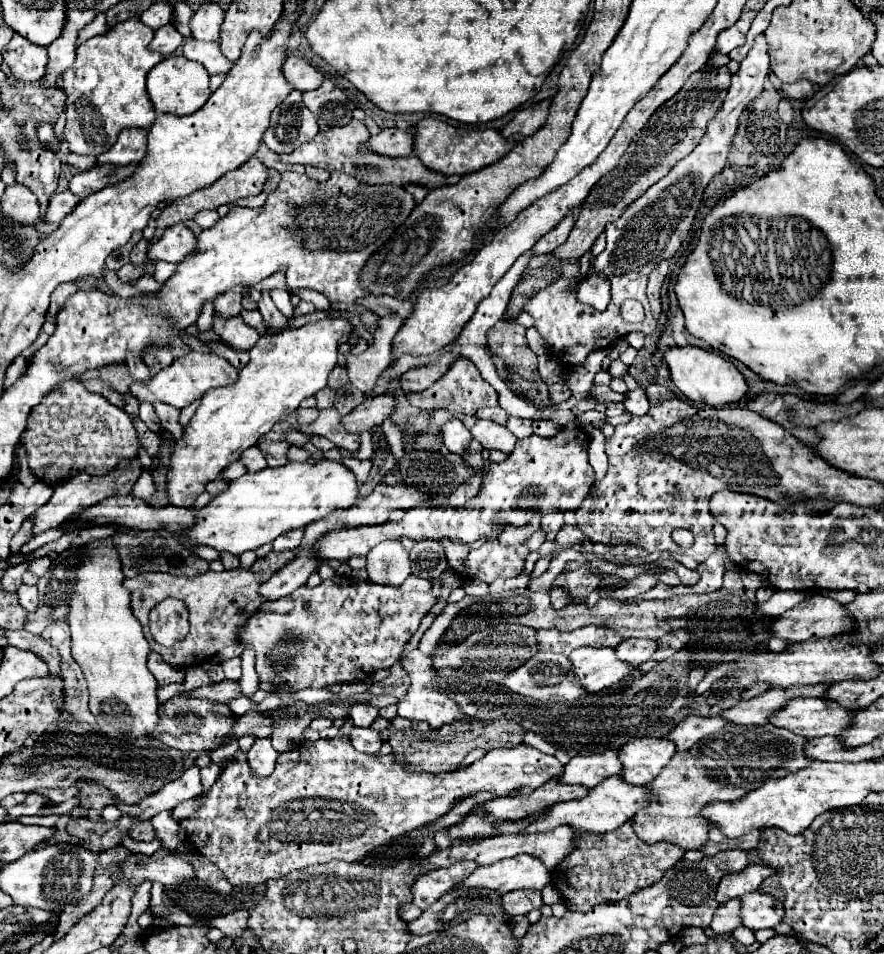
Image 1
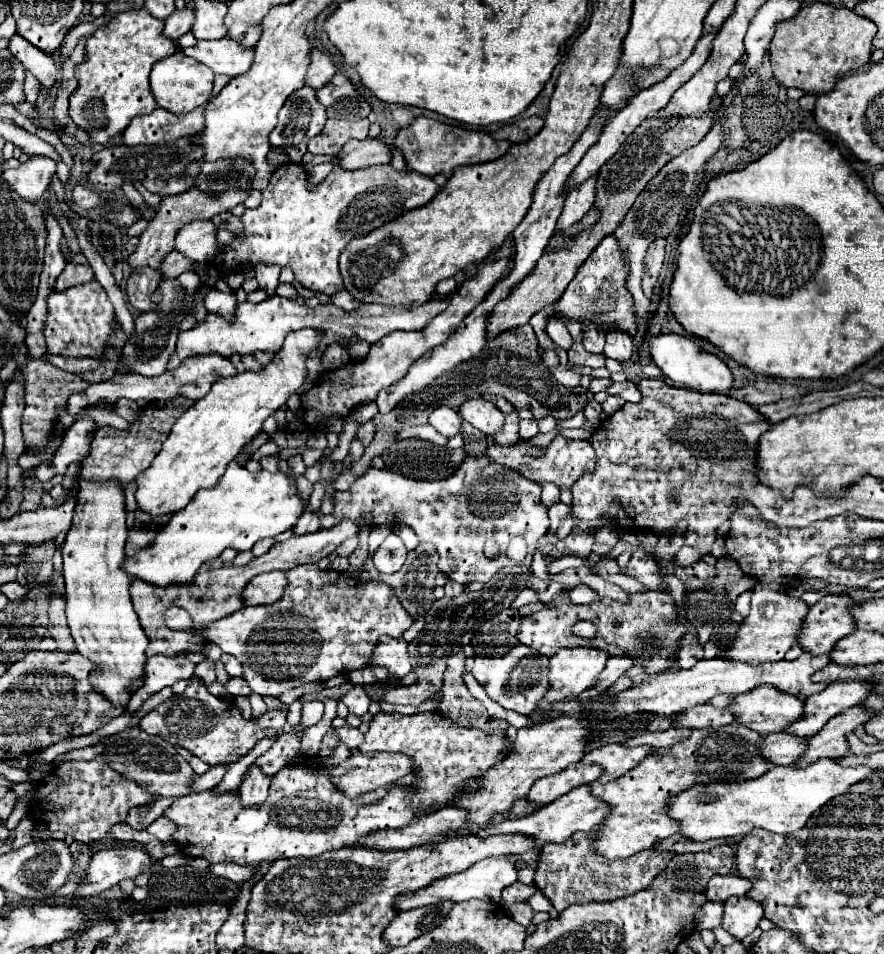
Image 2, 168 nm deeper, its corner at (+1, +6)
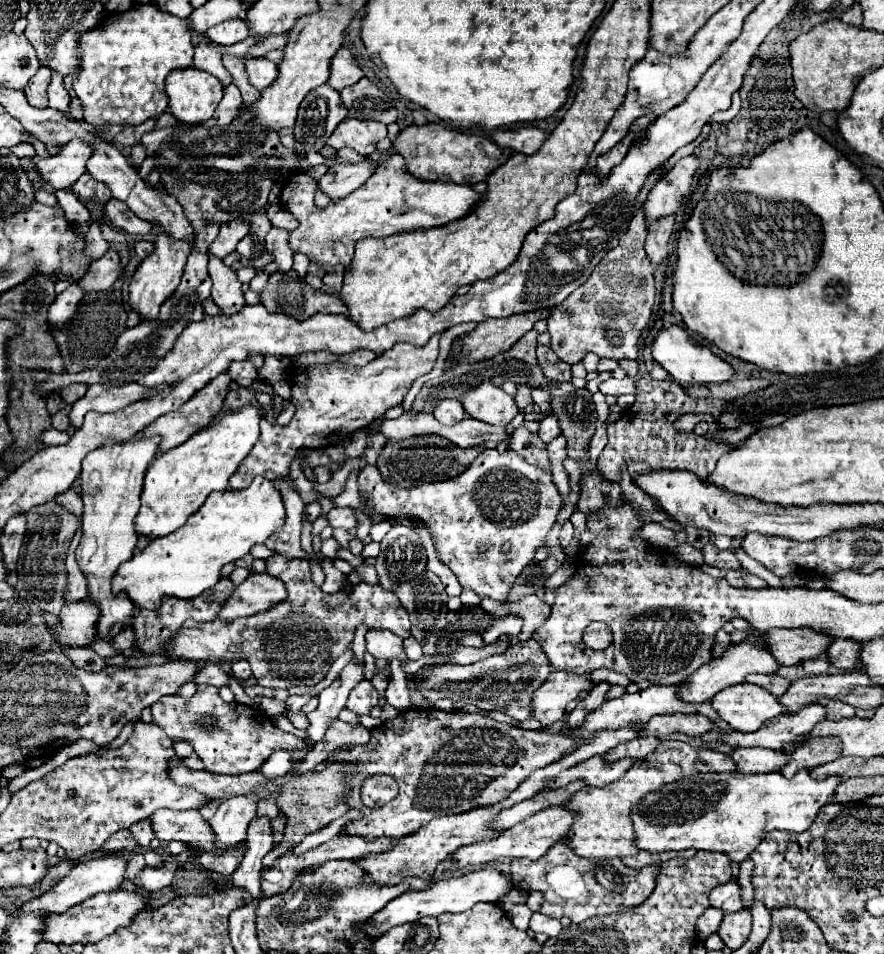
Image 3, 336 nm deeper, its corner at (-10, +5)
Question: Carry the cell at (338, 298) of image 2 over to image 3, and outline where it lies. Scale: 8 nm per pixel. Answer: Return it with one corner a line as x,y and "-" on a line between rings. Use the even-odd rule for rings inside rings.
295,271
273,273
269,285
261,291
261,303
269,311
285,313
295,319
307,319
315,313
345,313
347,305
337,295
323,291
311,291
303,279
295,277

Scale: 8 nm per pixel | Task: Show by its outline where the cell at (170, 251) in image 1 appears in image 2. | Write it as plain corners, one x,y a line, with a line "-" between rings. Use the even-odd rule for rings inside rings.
192,222
176,236
176,250
200,264
208,264
218,254
216,232
218,228
212,222

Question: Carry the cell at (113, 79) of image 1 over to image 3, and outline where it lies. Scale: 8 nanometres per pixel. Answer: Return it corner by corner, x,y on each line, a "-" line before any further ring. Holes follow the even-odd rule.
153,3
131,7
123,13
113,13
105,23
87,31
81,37
81,75
73,83
75,95
83,103
83,119
93,127
103,125
141,125
147,119
159,117
167,109
165,77
181,65
193,65
193,43
189,23
175,15
159,11

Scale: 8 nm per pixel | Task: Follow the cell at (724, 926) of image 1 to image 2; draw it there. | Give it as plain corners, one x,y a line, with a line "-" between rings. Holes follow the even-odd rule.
706,902
698,912
696,912
696,928
698,930
714,930
720,926
724,914
724,904
722,902

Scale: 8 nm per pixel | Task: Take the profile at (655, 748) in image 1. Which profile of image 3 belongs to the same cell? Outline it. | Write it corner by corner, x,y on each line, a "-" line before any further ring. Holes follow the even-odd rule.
595,755
583,763
577,763
575,767
569,767
567,771
563,771
563,775
559,775
559,779
553,779
549,783
549,787
563,787
577,779
581,779
593,787
603,787
603,785
613,783
615,779
621,779
633,763
635,763
635,759
619,759
615,763
607,763
603,759
603,755

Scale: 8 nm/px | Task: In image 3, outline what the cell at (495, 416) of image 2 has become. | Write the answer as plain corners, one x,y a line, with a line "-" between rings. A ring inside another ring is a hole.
485,381
479,387
467,391
461,403
469,413
469,417
489,425
503,425
503,427
519,411
515,405
515,399
509,397
503,389
495,387
491,381

